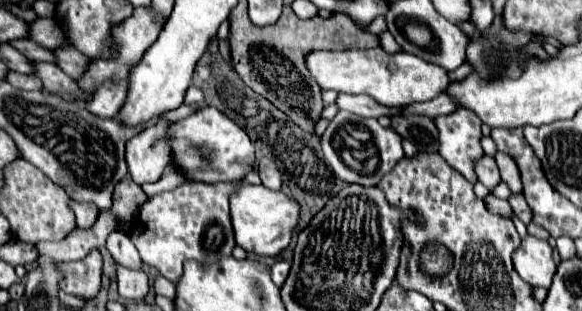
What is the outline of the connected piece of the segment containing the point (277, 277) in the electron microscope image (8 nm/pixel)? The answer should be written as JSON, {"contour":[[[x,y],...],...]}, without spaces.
{"contour":[[[278,260],[278,262],[270,268],[270,272],[272,272],[272,282],[274,282],[278,288],[280,288],[282,282],[286,280],[288,270],[290,270],[290,262],[286,262],[286,260]]]}

